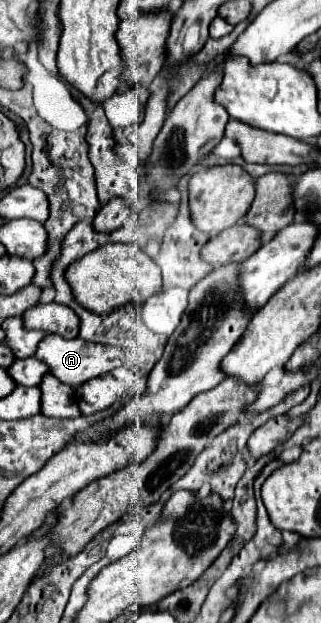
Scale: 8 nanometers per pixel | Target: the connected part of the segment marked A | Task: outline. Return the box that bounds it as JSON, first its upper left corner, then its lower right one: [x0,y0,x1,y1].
[34,334,124,386]

